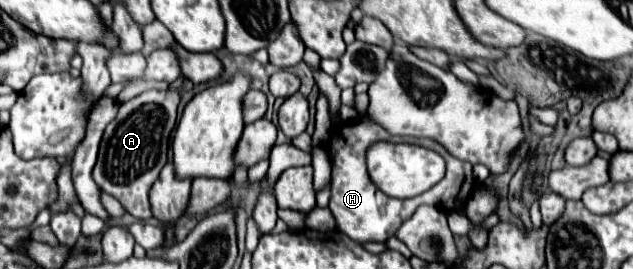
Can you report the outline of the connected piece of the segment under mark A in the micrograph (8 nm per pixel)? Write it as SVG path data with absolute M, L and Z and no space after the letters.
M171 87L165 91L151 89L141 93L119 107L117 117L107 125L101 139L99 157L93 167L93 181L99 189L113 195L127 213L141 221L151 219L149 189L167 163L167 145L177 121L177 105L179 91Z

